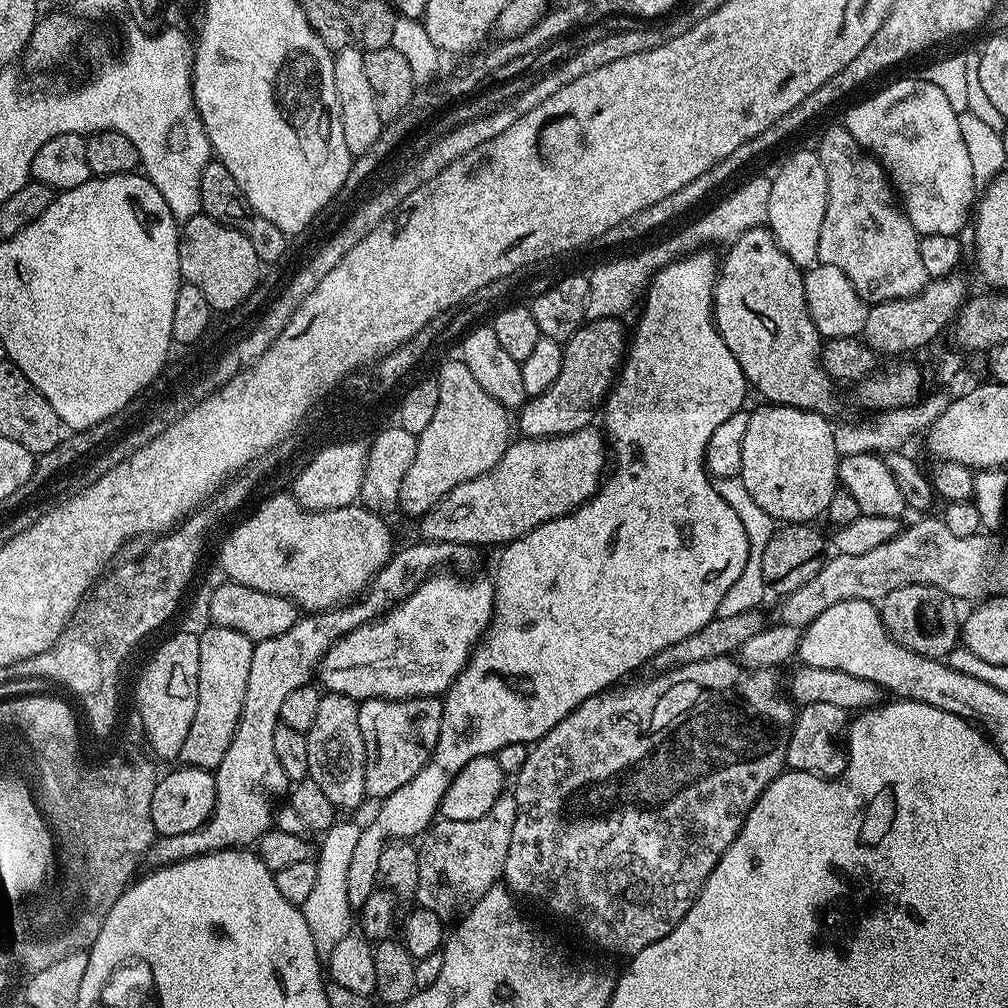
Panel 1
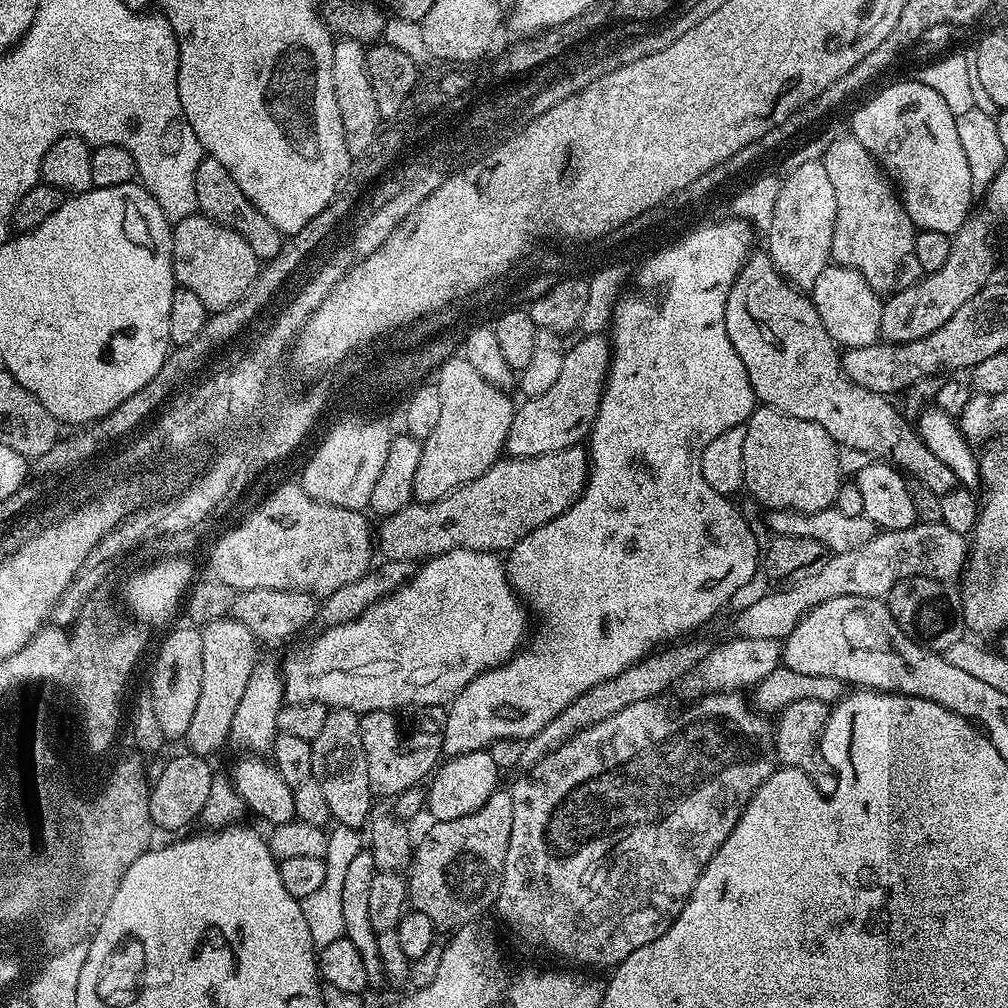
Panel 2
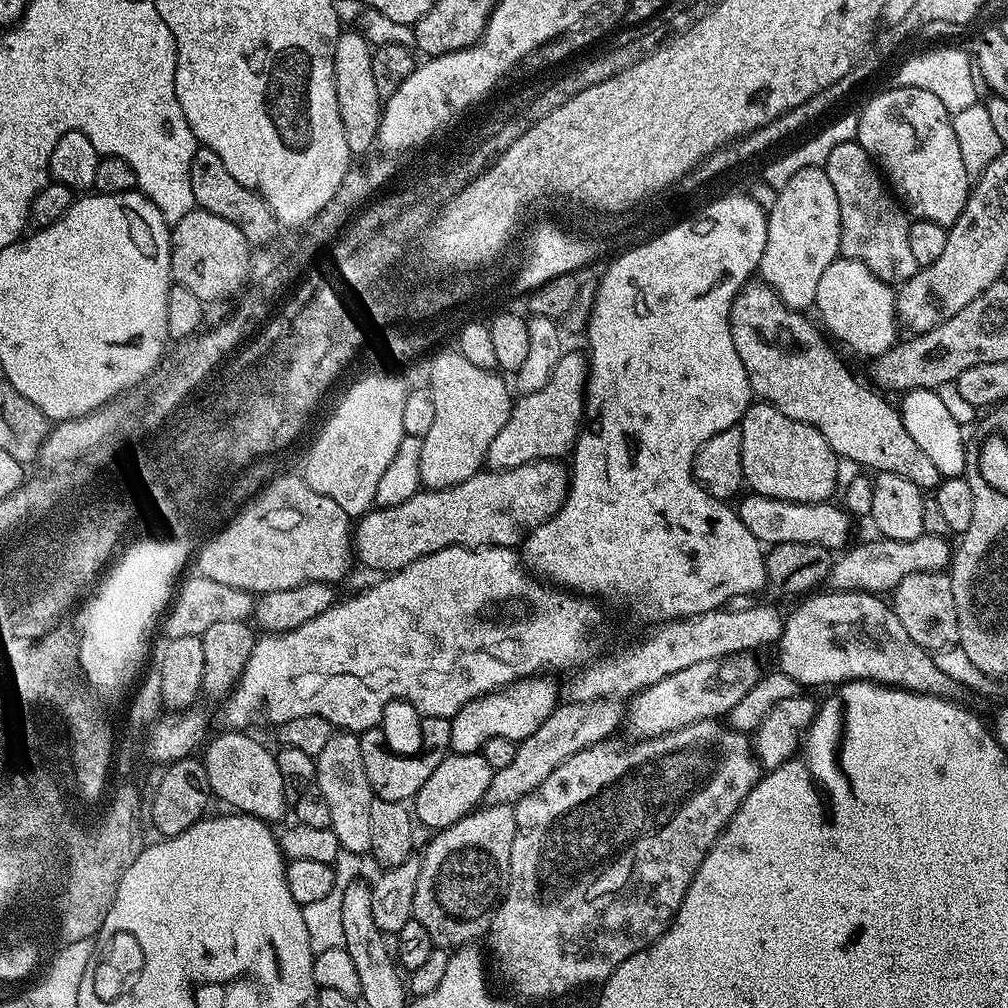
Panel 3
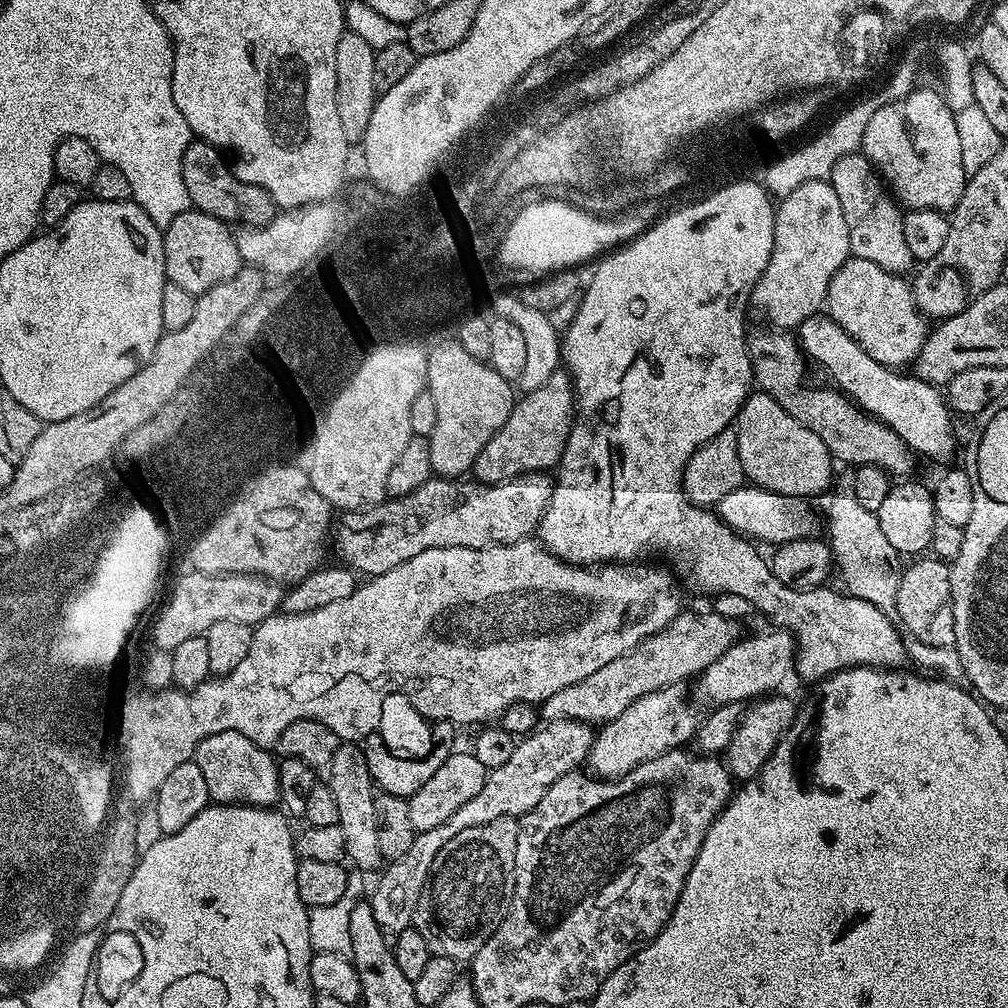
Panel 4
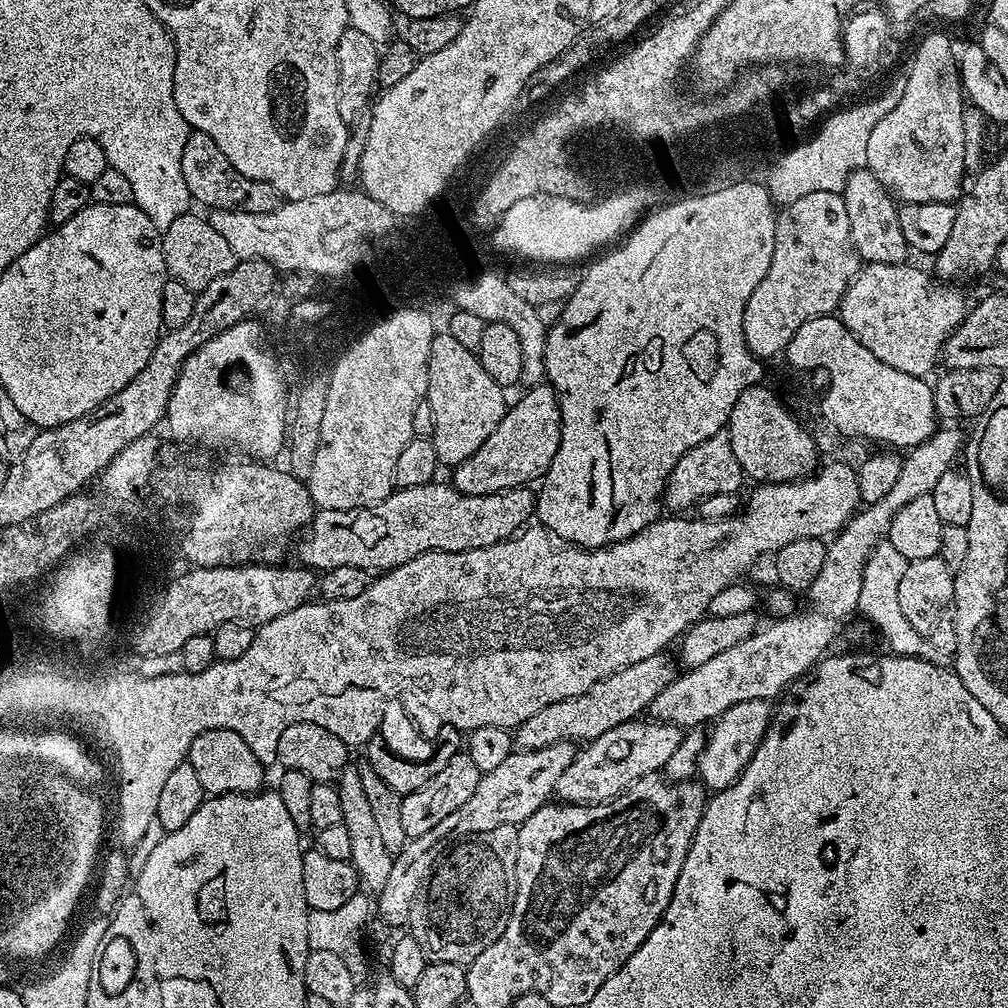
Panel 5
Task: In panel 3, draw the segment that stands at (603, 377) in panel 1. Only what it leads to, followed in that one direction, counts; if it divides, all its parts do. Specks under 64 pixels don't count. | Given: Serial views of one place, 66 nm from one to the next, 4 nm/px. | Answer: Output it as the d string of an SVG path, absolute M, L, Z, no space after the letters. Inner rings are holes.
M565 351L564 357L550 374L550 382L546 382L542 390L520 396L513 403L506 426L502 426L494 442L490 442L486 464L491 471L510 470L535 460L560 460L571 453L585 419L584 401L588 386L585 353L576 351Z

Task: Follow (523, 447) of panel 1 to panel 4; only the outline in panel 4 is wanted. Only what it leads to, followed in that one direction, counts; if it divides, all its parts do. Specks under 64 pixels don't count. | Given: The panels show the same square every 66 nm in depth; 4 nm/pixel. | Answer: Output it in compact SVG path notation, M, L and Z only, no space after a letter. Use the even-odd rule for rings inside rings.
M527 472L524 476L516 476L513 480L507 480L501 484L481 484L479 482L471 482L472 484L463 484L465 481L460 478L433 478L427 480L422 486L418 486L418 490L414 490L405 496L385 499L383 504L376 504L373 508L362 508L359 510L348 510L343 513L344 516L335 521L334 531L331 533L331 543L336 543L336 552L341 556L343 563L347 567L355 570L357 573L363 574L365 577L371 578L378 574L386 574L386 570L394 570L394 566L402 566L402 562L410 562L410 558L414 558L414 554L422 554L422 550L434 550L435 548L489 548L495 544L513 544L519 540L527 540L540 527L540 520L546 514L546 510L550 506L550 498L554 487L554 480L551 475L542 472Z

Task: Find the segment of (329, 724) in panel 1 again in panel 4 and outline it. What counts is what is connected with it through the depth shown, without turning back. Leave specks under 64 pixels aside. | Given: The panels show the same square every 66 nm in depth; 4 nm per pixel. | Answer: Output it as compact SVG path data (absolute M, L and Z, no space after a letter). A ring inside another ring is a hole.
M352 742L341 743L340 748L334 750L334 756L330 758L326 775L328 789L334 794L334 803L338 806L338 827L340 837L344 839L347 859L352 859L360 868L379 869L382 857L378 850L378 822L374 814L376 792L372 775L366 766L363 747Z

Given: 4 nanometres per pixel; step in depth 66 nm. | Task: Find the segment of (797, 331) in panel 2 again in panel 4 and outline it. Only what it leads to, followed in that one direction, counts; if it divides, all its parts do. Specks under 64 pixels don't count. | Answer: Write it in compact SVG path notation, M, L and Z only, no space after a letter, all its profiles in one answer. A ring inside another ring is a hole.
M767 330L751 333L747 341L748 356L752 359L752 375L759 391L770 394L790 418L798 418L802 426L814 430L822 442L826 442L828 452L837 461L845 460L848 466L869 464L878 466L892 478L908 478L917 457L906 442L890 428L859 407L843 392L835 387L804 388L804 362L806 356L801 351L797 337L788 330Z

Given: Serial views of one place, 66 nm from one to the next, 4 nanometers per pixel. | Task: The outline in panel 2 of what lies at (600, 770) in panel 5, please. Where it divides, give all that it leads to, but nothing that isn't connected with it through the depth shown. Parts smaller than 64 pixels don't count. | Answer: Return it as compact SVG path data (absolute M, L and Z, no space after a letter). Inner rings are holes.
M731 637L732 640L711 647L702 662L691 670L682 681L682 686L699 698L713 692L743 691L744 686L755 687L768 674L774 672L783 661L783 643L772 638Z

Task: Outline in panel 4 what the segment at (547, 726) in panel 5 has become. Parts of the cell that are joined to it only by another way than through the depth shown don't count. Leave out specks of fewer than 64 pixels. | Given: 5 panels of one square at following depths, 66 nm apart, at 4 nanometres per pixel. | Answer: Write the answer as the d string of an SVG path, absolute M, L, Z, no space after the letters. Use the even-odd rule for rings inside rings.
M681 611L662 631L648 636L634 650L622 654L622 658L606 662L606 666L594 670L590 678L582 678L582 682L574 682L574 686L550 694L550 698L539 705L539 715L545 721L581 720L583 724L606 725L643 695L698 677L711 663L726 654L741 636L739 622L720 612Z

